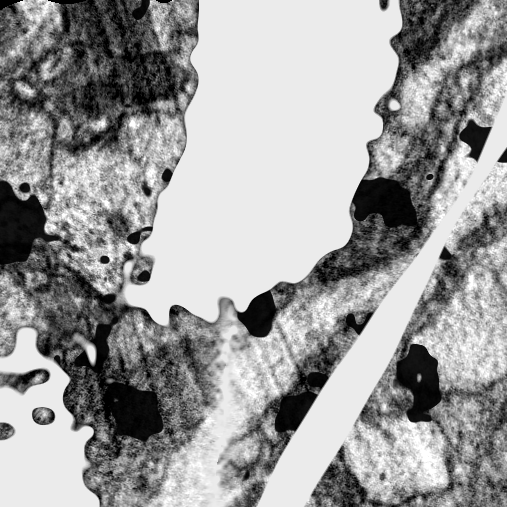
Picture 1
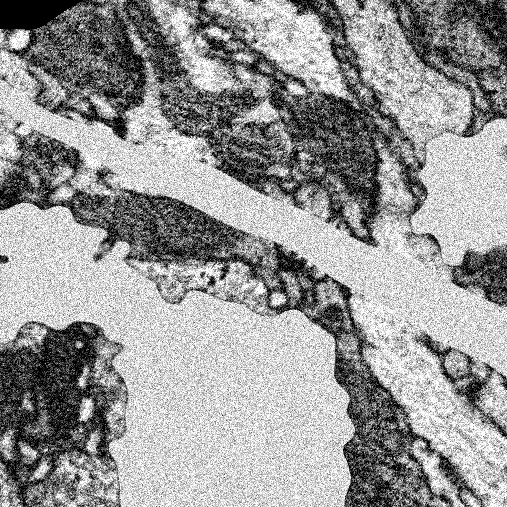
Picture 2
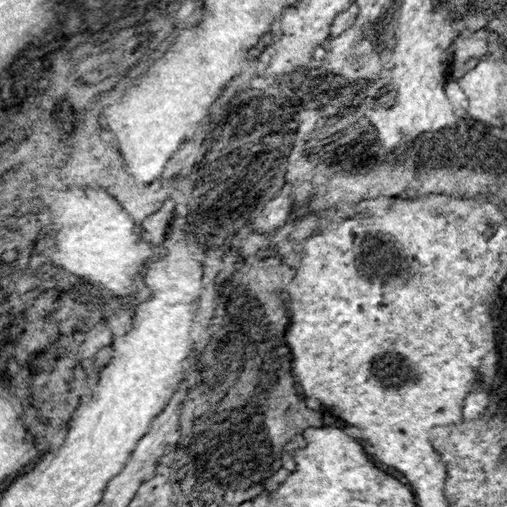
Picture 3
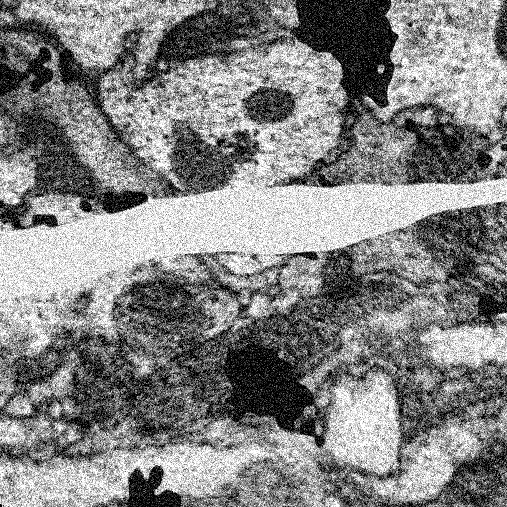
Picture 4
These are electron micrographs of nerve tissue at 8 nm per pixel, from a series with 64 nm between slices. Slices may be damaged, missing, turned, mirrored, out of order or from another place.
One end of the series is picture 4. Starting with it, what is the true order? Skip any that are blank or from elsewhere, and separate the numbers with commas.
4, 3, 2, 1

